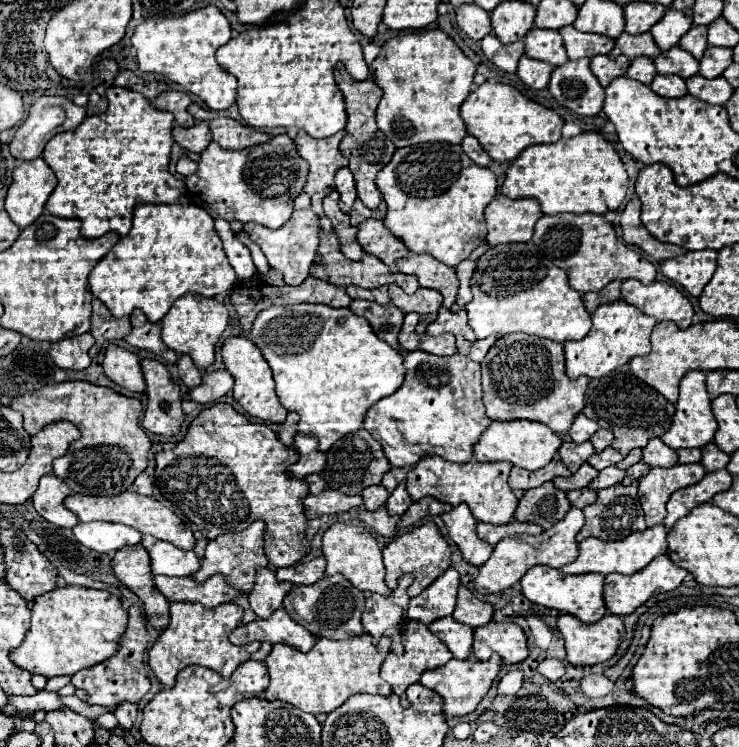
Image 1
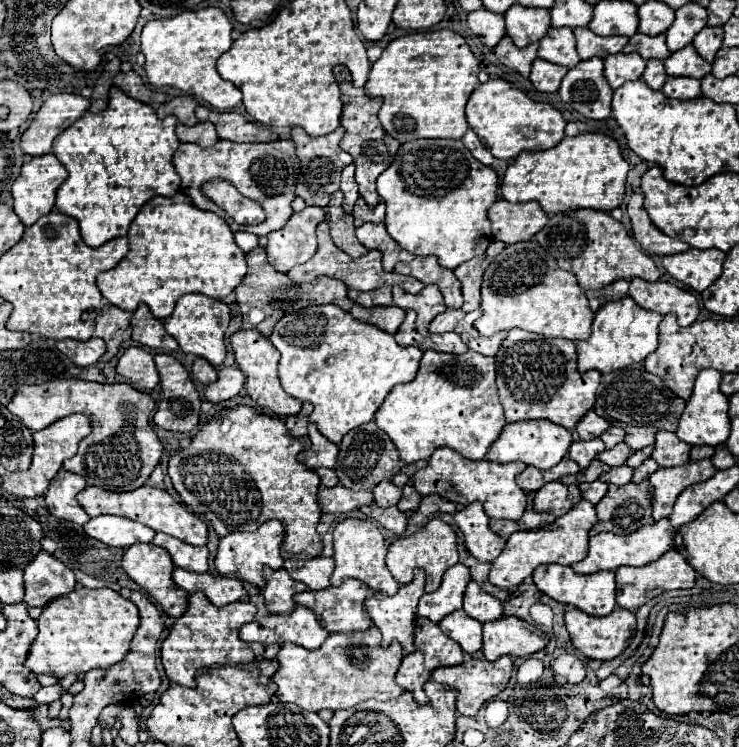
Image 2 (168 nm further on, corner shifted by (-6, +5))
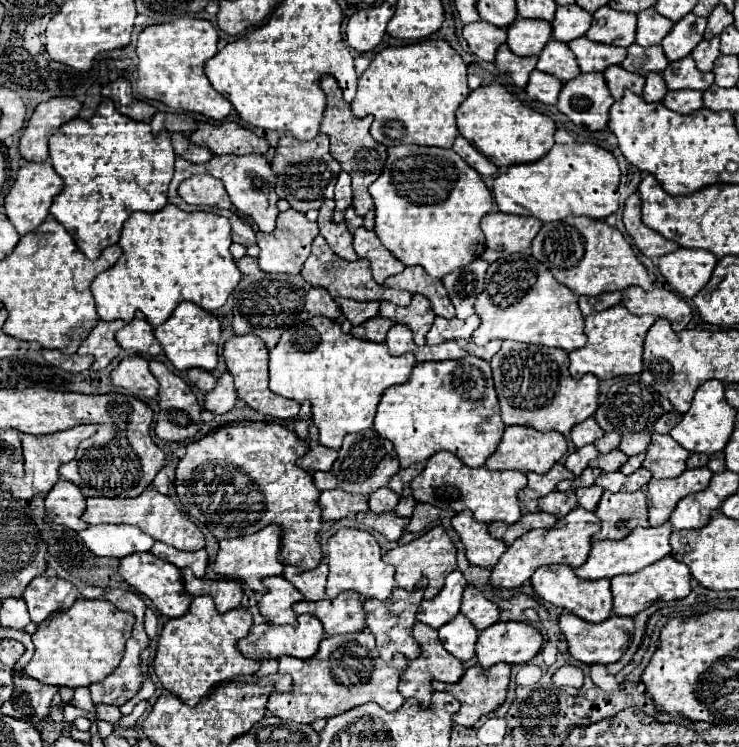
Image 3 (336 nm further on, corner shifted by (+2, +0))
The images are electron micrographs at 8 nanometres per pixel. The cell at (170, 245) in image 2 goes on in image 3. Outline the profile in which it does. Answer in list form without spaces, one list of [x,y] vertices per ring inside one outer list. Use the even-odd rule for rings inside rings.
[[[166,204],[162,210],[146,214],[138,212],[132,214],[126,220],[126,226],[120,234],[118,246],[122,248],[122,256],[118,262],[98,274],[90,286],[92,296],[96,300],[96,310],[102,320],[124,320],[130,322],[134,318],[134,312],[144,312],[146,320],[152,326],[158,326],[166,322],[172,314],[172,310],[182,302],[194,302],[202,306],[204,310],[218,310],[228,300],[230,292],[240,282],[240,270],[236,268],[236,262],[230,254],[230,222],[222,216],[210,214],[210,212],[184,212],[174,204]]]

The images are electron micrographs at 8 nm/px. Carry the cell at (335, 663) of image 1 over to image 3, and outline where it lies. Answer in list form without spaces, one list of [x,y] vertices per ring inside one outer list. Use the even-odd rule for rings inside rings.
[[[360,632],[356,634],[342,634],[342,636],[330,636],[322,640],[318,652],[314,658],[298,660],[290,656],[282,656],[278,660],[280,672],[286,672],[292,676],[292,690],[290,692],[274,692],[268,698],[268,710],[282,718],[282,720],[294,720],[302,724],[312,724],[316,718],[330,718],[338,716],[354,706],[366,704],[366,702],[376,702],[382,708],[394,712],[398,706],[402,706],[404,698],[398,692],[398,678],[406,670],[408,660],[398,654],[392,658],[390,664],[380,662],[380,658],[372,656],[374,668],[368,676],[362,678],[362,662],[360,660],[360,650],[374,650],[374,636],[370,632]]]

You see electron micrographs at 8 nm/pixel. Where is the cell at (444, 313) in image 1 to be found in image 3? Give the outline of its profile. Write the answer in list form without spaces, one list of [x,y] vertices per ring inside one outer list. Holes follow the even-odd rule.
[[[472,314],[470,318],[466,320],[458,320],[458,318],[442,318],[438,316],[430,328],[430,332],[426,334],[426,344],[440,344],[440,342],[446,342],[446,340],[458,340],[458,338],[464,338],[466,342],[470,340],[472,332],[478,328],[480,324],[480,318],[476,314]]]

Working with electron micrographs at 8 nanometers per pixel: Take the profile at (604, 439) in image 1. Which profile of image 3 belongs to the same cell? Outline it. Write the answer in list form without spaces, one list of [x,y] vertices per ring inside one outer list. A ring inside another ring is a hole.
[[[604,434],[602,438],[598,438],[598,440],[594,442],[594,446],[598,448],[598,452],[600,452],[600,454],[606,454],[606,452],[610,452],[610,450],[618,448],[618,442],[620,442],[618,434]]]

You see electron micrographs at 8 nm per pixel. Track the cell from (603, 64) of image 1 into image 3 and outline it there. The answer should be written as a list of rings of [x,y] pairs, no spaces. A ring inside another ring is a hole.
[[[618,64],[608,66],[606,72],[604,72],[604,78],[606,78],[606,84],[608,84],[610,94],[612,94],[614,100],[622,98],[624,90],[632,90],[634,94],[640,94],[642,88],[644,88],[644,76],[628,72]]]

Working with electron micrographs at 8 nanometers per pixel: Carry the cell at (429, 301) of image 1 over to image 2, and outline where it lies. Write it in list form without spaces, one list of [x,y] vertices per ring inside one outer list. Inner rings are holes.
[[[426,285],[418,295],[410,295],[404,293],[398,287],[392,287],[392,297],[394,297],[394,305],[400,309],[414,309],[416,311],[416,329],[418,333],[424,337],[428,335],[428,325],[430,321],[440,315],[442,311],[446,311],[444,305],[444,297],[440,293],[440,289],[436,285]]]

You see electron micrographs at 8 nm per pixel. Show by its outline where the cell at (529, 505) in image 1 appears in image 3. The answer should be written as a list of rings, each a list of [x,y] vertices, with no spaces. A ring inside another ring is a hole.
[[[552,490],[550,494],[546,494],[546,496],[542,496],[540,500],[538,500],[538,510],[542,510],[542,512],[548,512],[548,514],[552,514],[552,516],[556,516],[556,518],[562,518],[562,516],[566,516],[572,508],[576,508],[576,494],[572,492],[572,490],[568,490],[568,492],[558,492],[558,490]]]

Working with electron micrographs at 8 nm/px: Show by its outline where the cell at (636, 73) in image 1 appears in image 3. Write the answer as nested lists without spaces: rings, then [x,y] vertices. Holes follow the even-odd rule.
[[[658,72],[646,74],[646,84],[644,84],[644,92],[642,92],[642,98],[646,102],[660,102],[666,96],[666,92],[668,92],[668,88],[662,82],[662,76]]]

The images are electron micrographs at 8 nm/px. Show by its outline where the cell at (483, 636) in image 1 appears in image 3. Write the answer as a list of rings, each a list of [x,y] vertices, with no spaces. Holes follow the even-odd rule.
[[[496,622],[482,630],[476,642],[476,658],[482,668],[498,662],[526,664],[542,646],[542,636],[536,628],[524,622]]]

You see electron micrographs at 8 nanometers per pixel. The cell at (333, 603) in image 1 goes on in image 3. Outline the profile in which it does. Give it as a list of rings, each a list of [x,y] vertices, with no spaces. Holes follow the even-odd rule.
[[[346,590],[346,592],[338,594],[334,600],[332,598],[324,598],[318,602],[300,600],[292,606],[292,610],[294,610],[294,614],[316,616],[322,622],[324,632],[328,636],[362,632],[366,626],[360,594],[356,594],[354,590]]]

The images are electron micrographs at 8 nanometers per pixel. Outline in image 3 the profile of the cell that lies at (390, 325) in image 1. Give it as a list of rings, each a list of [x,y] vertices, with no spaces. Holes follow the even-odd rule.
[[[370,318],[358,326],[352,326],[352,336],[362,338],[362,340],[370,340],[370,342],[384,342],[386,340],[386,332],[392,326],[392,322],[388,318]]]

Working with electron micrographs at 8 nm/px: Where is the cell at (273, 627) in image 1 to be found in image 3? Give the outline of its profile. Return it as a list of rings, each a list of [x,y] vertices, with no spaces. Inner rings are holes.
[[[302,614],[298,616],[296,626],[274,626],[274,624],[258,624],[252,626],[248,636],[238,640],[238,650],[246,658],[266,660],[266,658],[280,658],[280,656],[294,656],[294,658],[312,658],[318,650],[320,640],[324,638],[324,628],[316,616]]]

